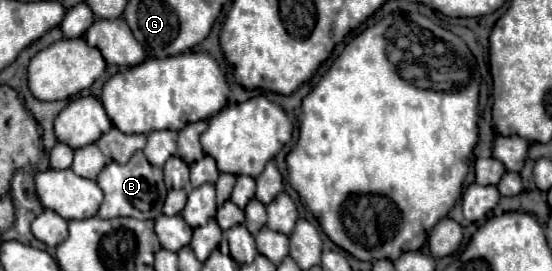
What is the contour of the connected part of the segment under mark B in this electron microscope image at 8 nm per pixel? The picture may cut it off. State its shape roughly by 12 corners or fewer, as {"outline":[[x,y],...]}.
{"outline":[[143,152],[97,178],[99,218],[155,220],[167,188]]}

